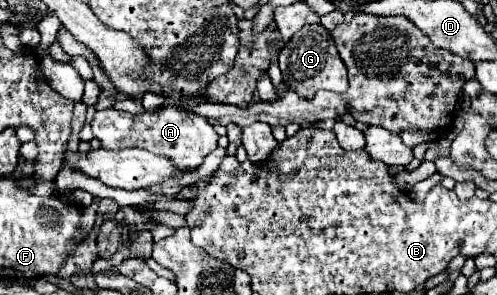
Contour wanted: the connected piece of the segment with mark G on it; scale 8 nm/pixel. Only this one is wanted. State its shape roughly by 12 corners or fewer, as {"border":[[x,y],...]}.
{"border":[[322,24],[282,48],[286,84],[302,98],[348,90],[346,66]]}

